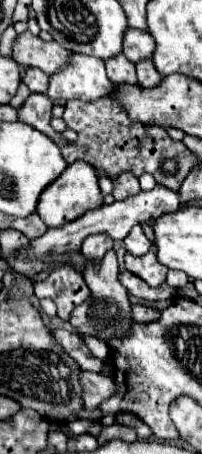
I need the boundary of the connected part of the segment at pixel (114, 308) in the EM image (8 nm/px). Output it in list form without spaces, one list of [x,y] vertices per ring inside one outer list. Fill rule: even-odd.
[[[108,250],[106,258],[102,258],[102,262],[90,262],[86,258],[86,270],[84,270],[84,280],[90,288],[90,300],[86,300],[82,306],[78,306],[72,312],[70,324],[78,330],[78,334],[90,334],[100,338],[102,342],[106,342],[112,336],[120,336],[126,334],[126,330],[130,330],[132,324],[132,316],[130,316],[130,296],[128,290],[118,282],[118,262],[116,262],[116,252]]]

